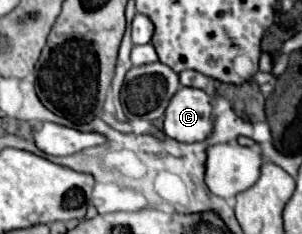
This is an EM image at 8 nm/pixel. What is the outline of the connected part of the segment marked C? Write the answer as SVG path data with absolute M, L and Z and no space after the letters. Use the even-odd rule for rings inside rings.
M181 87L165 111L165 135L175 141L201 141L211 133L211 97L195 87Z

